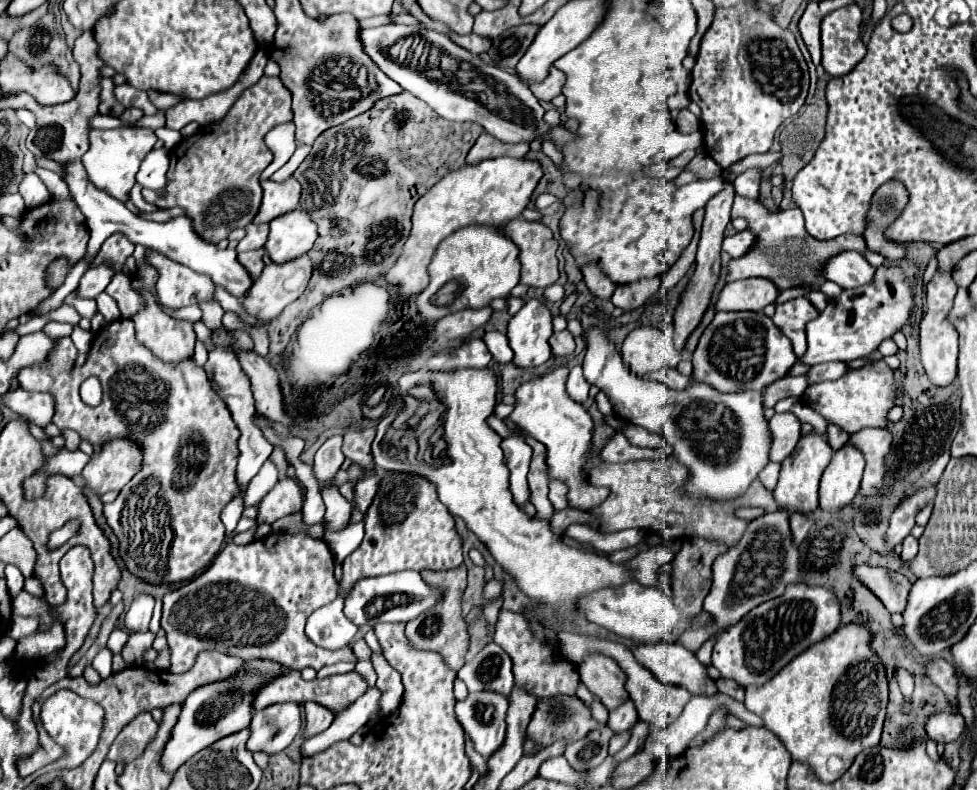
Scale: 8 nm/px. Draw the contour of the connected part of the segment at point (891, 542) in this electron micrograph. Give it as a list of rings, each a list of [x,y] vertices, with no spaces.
[[[923,488],[917,494],[913,494],[909,500],[901,502],[901,506],[895,508],[895,512],[889,518],[889,530],[885,536],[887,550],[893,550],[897,544],[905,540],[905,536],[915,526],[915,514],[933,498],[935,498],[935,488]]]

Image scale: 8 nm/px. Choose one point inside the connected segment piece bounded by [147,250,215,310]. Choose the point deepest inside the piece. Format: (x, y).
(178, 286)

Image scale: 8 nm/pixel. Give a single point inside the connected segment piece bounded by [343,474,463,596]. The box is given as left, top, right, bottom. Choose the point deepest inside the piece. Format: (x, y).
(407, 528)

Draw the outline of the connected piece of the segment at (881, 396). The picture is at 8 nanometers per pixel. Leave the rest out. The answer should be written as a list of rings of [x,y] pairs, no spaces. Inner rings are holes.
[[[875,360],[843,374],[839,380],[809,386],[807,396],[809,408],[819,412],[825,420],[841,426],[849,434],[855,434],[863,428],[887,428],[887,412],[895,406],[893,370],[883,360]]]

